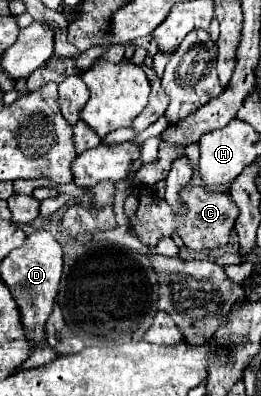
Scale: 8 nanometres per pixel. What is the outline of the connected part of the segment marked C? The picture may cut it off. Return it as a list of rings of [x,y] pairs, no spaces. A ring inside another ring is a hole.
[[[136,185],[130,189],[128,199],[124,201],[124,213],[130,221],[130,227],[136,231],[138,239],[148,249],[154,249],[162,237],[172,237],[172,235],[182,237],[184,245],[190,249],[196,249],[196,251],[214,249],[214,247],[228,243],[230,231],[238,217],[238,207],[230,199],[228,193],[212,193],[212,191],[206,191],[204,187],[186,185],[180,191],[180,203],[184,203],[186,213],[174,215],[174,211],[168,207],[164,197],[158,197],[146,185]]]

